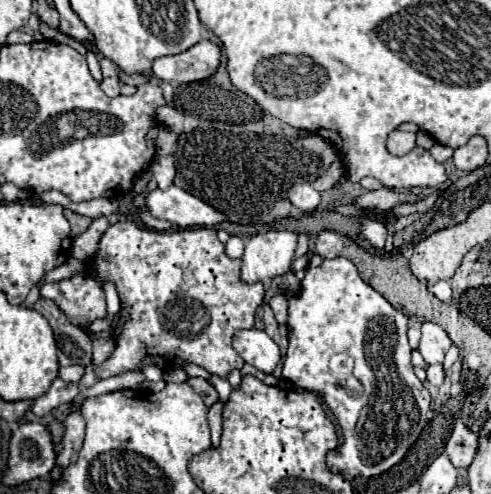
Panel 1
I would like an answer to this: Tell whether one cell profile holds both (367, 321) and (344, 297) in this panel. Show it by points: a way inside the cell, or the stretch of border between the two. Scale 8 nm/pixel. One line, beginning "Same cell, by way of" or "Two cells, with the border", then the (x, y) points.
Same cell, by way of (349, 315)

